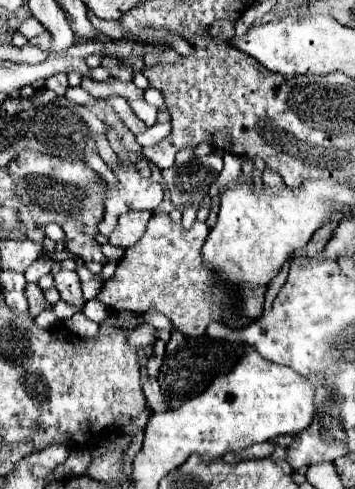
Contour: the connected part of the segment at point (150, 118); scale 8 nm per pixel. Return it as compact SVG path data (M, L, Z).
M141 99L141 101L131 101L129 107L133 109L133 113L135 113L147 127L151 127L151 125L157 123L157 107L149 105L145 99Z

